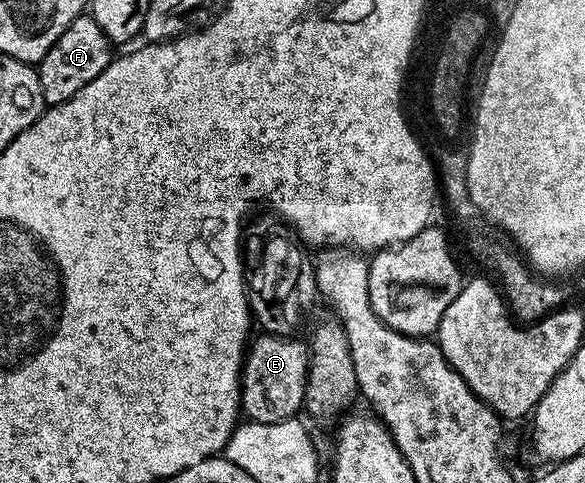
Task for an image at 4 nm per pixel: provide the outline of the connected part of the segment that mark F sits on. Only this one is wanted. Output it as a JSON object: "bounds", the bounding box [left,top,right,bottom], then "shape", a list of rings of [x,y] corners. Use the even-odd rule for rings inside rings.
{"bounds":[37,16,111,107],"shape":[[[91,16],[76,18],[67,28],[67,32],[63,32],[63,36],[59,36],[55,44],[51,44],[47,56],[43,56],[43,60],[39,63],[37,75],[43,88],[46,107],[58,106],[71,100],[75,92],[91,84],[91,80],[95,80],[99,72],[109,67],[111,61],[109,49],[111,43],[108,36],[103,32],[103,28],[99,28],[99,24],[95,24]]]}

